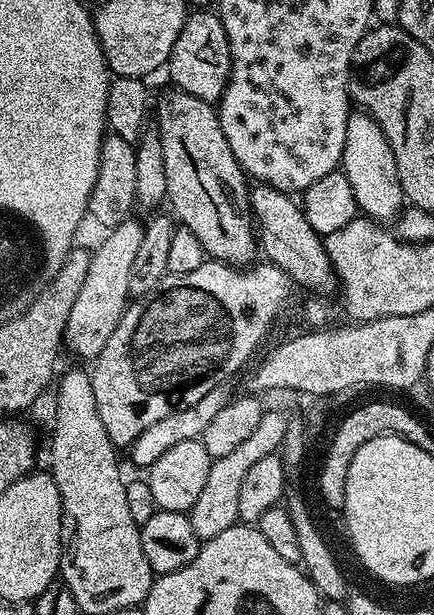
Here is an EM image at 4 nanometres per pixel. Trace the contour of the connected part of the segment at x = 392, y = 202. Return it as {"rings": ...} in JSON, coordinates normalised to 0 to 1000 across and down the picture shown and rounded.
{"rings":[[[811,180],[809,190],[800,193],[800,203],[795,205],[795,244],[790,246],[786,276],[795,283],[795,289],[804,289],[816,337],[834,350],[876,361],[901,361],[931,343],[933,320],[929,304],[924,302],[924,289],[915,289],[915,263],[906,257],[906,244],[887,224],[878,205],[869,205],[864,193],[841,180]]]}

